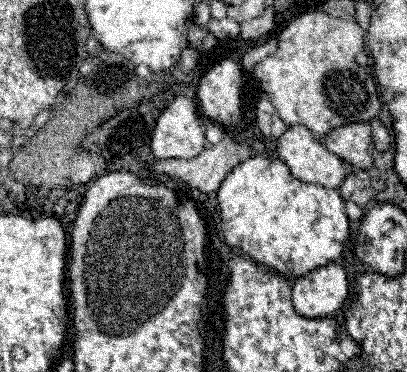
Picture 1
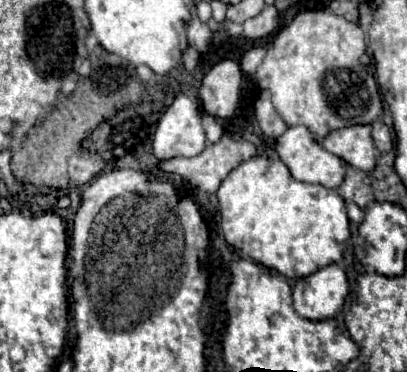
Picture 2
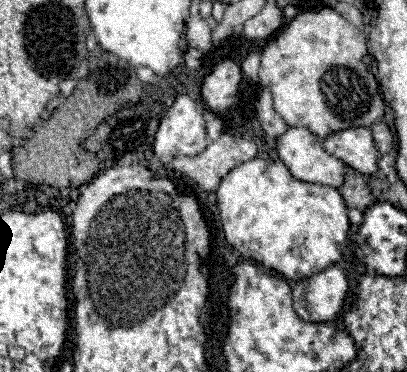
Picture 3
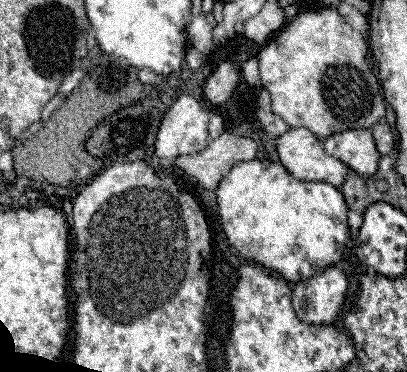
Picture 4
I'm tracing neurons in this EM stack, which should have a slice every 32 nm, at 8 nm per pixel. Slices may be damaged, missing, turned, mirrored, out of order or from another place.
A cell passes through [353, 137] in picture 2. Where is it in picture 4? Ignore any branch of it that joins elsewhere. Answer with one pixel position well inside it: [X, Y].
[356, 148]

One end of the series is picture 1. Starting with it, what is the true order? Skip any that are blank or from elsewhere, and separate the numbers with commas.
1, 2, 3, 4

